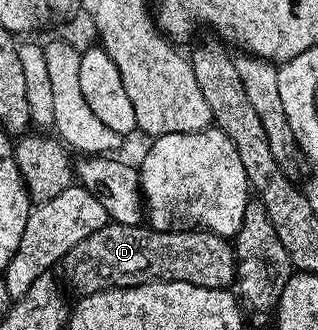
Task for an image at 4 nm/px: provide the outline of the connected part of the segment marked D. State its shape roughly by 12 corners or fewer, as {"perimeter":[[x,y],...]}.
{"perimeter":[[109,222],[62,260],[81,296],[182,281],[228,289],[236,252],[207,229]]}

